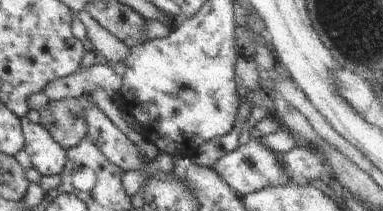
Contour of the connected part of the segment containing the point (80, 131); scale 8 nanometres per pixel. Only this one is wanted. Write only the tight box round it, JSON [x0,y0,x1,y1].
[39,98,88,150]

